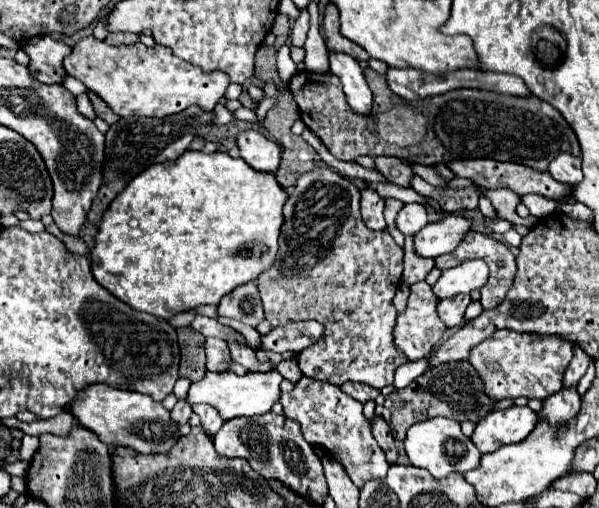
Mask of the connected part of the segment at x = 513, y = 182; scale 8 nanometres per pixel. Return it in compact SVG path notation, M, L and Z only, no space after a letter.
M456 159L456 161L448 163L448 169L454 171L456 177L466 177L486 189L506 187L506 189L512 189L520 197L526 193L538 193L542 197L560 201L560 199L566 199L566 195L572 191L572 187L566 187L564 183L554 181L548 173L540 173L540 171L534 171L534 169L530 169L526 165L518 165L518 163L502 163L502 161L492 161L492 159Z

